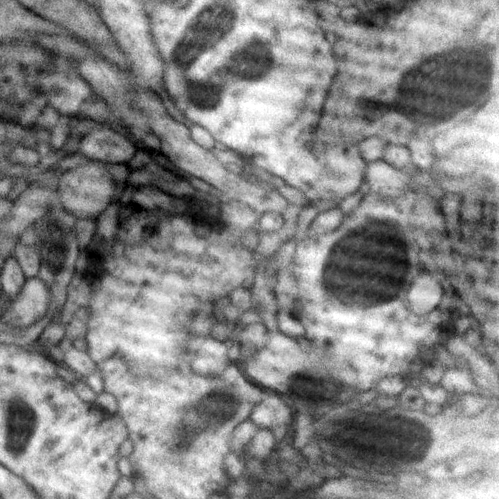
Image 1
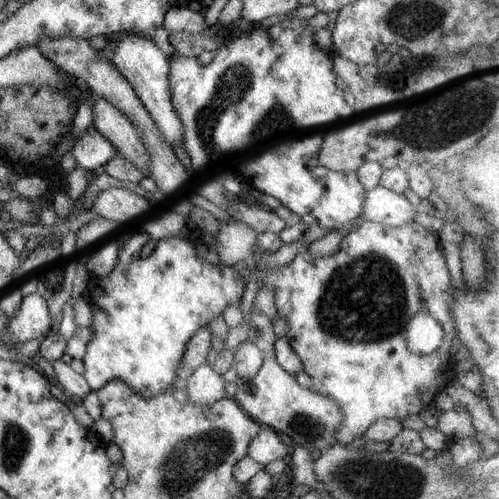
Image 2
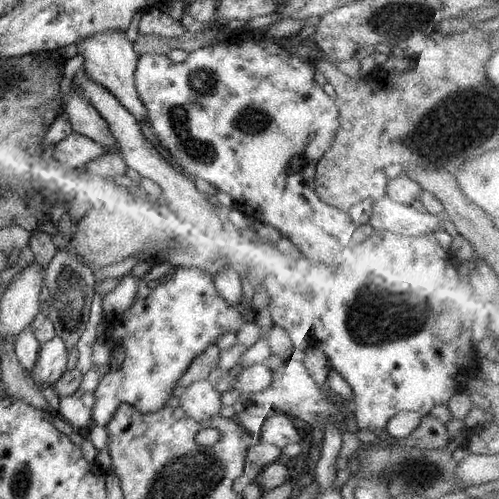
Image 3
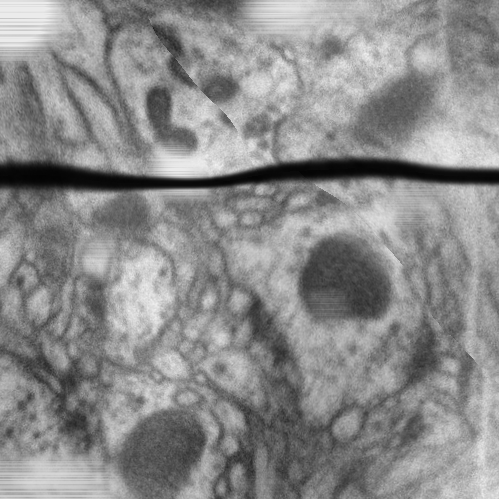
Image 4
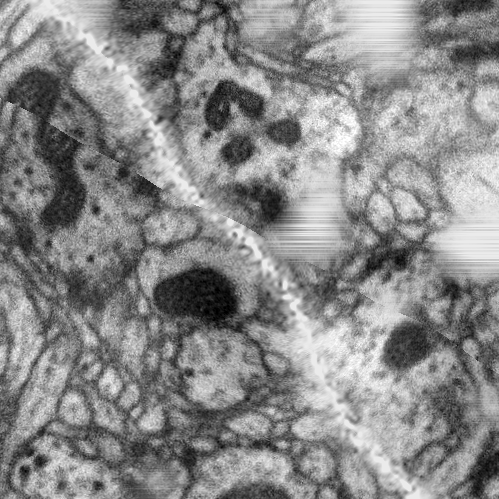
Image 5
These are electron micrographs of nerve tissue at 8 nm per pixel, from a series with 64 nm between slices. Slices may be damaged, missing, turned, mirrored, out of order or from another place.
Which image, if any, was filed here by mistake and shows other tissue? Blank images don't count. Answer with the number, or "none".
none

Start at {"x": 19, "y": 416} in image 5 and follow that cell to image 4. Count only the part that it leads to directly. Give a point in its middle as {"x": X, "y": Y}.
{"x": 0, "y": 258}

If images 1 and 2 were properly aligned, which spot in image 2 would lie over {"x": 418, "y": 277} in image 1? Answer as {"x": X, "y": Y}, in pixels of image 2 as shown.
{"x": 418, "y": 316}

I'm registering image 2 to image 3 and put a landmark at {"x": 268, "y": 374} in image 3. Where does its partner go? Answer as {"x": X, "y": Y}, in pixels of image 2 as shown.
{"x": 255, "y": 346}

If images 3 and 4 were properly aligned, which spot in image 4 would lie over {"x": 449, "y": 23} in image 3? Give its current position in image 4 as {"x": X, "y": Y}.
{"x": 378, "y": 13}

